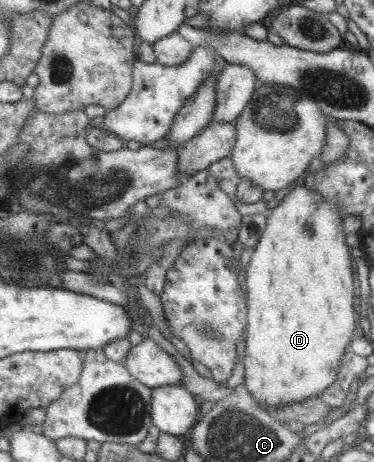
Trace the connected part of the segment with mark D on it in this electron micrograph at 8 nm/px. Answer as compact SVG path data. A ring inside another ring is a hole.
M304 185L296 186L289 194L281 195L282 199L279 205L271 208L266 213L266 224L261 237L257 240L253 252L246 264L245 277L245 294L247 302L247 324L244 334L244 352L242 363L244 366L242 385L248 393L256 400L256 403L261 408L266 406L282 406L282 404L290 404L290 402L299 402L306 398L317 397L330 384L333 384L336 379L336 374L339 370L340 360L343 353L347 350L350 344L352 335L355 334L355 310L353 310L356 302L357 283L355 281L354 261L347 244L345 244L345 235L341 229L341 220L343 217L339 215L339 203L335 201L323 201L323 197L319 193L309 189Z

